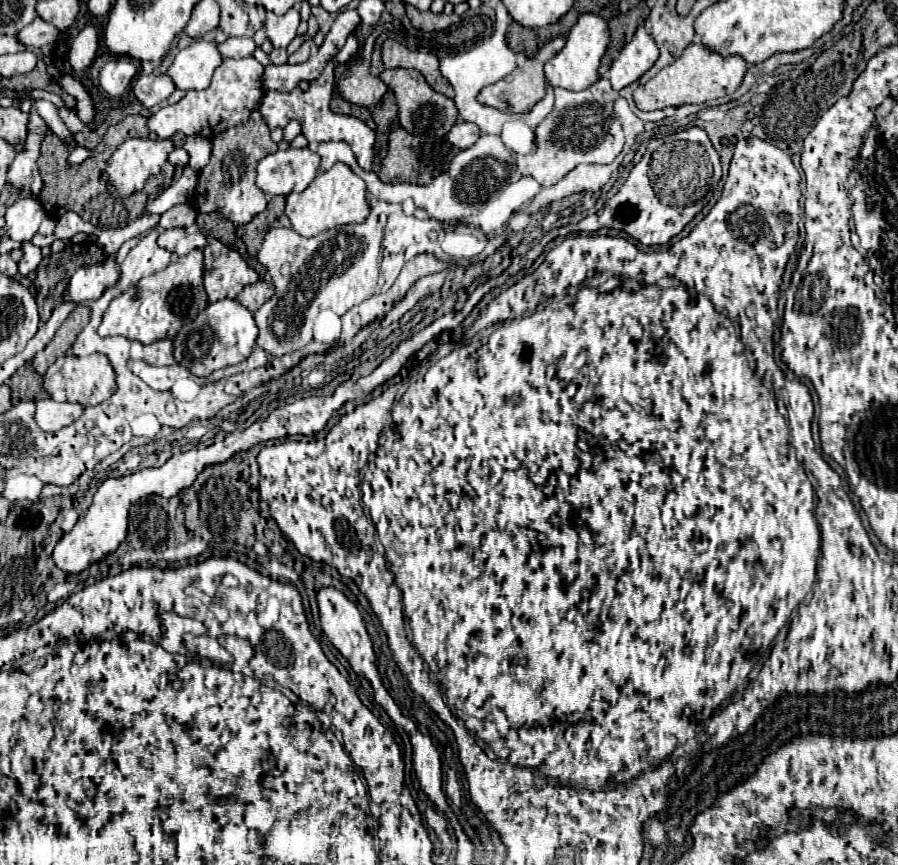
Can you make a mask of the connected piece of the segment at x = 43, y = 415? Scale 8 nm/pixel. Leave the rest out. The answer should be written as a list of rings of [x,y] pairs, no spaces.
[[[43,398],[35,402],[35,422],[45,432],[57,432],[63,426],[69,426],[73,420],[77,420],[83,412],[81,404],[69,404],[69,402],[55,402],[51,398]]]

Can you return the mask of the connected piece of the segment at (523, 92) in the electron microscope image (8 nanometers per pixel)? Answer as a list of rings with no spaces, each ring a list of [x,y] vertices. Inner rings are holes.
[[[555,38],[555,40],[549,40],[543,48],[539,48],[539,52],[533,56],[533,60],[527,60],[525,64],[517,66],[509,76],[497,80],[495,84],[489,84],[485,86],[477,100],[485,106],[493,106],[501,112],[527,112],[531,110],[531,106],[535,102],[539,102],[543,96],[545,96],[545,76],[543,76],[543,64],[555,56],[555,52],[559,52],[559,48],[563,48],[563,40],[565,38]]]

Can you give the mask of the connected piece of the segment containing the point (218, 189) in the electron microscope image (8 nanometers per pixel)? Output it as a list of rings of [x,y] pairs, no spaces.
[[[251,112],[245,124],[231,126],[213,138],[213,152],[209,164],[199,172],[199,184],[191,194],[191,204],[197,212],[219,212],[235,224],[247,224],[265,210],[265,194],[255,186],[255,166],[267,154],[277,152],[277,144],[269,136],[269,128],[259,116]]]

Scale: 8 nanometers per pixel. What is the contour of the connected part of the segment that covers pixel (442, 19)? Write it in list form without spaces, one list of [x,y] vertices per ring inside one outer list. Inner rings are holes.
[[[405,4],[407,8],[407,16],[411,20],[411,24],[417,28],[417,30],[425,30],[425,32],[433,32],[433,30],[445,30],[447,26],[451,24],[457,24],[459,22],[459,16],[457,14],[433,14],[433,12],[421,12],[417,10],[415,6],[411,4]]]

